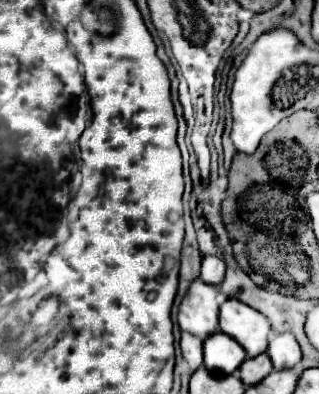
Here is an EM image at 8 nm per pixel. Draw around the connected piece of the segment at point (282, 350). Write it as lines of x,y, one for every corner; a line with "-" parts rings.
276,333
276,335
272,335
266,353
272,359
272,365
276,369
296,367
300,363
300,359
302,359
300,345
298,345
298,341
294,339
292,333

